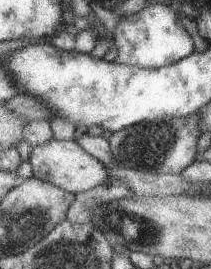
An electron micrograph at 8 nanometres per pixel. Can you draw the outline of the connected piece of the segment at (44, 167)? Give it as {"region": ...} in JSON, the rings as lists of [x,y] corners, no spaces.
{"region":[[[53,138],[50,142],[33,146],[28,161],[32,165],[32,172],[36,178],[74,194],[89,191],[96,185],[105,185],[110,181],[105,165],[96,157],[89,155],[75,140],[65,141]]]}

